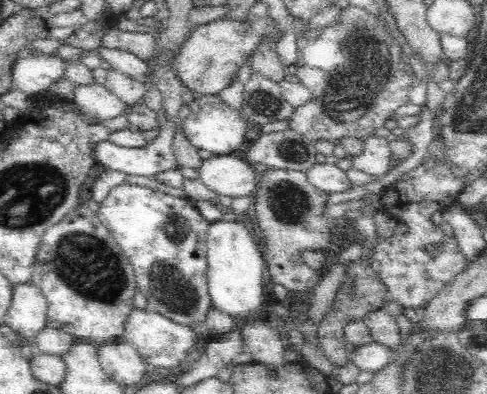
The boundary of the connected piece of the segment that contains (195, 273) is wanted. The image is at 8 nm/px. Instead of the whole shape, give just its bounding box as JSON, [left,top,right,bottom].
[95,182,212,326]

